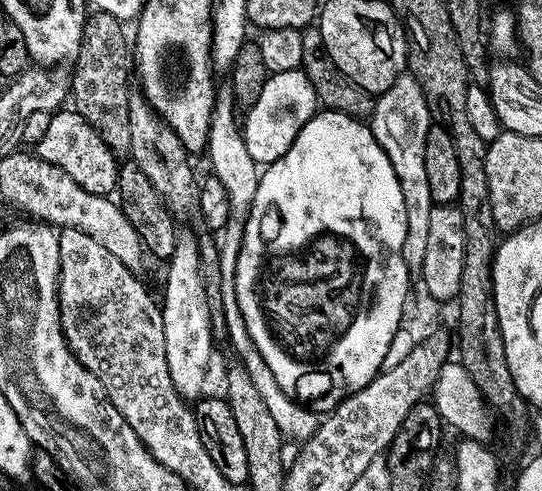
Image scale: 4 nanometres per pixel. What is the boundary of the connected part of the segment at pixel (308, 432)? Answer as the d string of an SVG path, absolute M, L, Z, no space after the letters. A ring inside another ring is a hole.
M224 258L221 263L221 274L223 277L223 302L225 304L225 314L227 317L226 332L229 333L233 347L235 349L234 358L242 363L245 373L253 380L253 385L257 393L261 393L261 401L265 401L265 406L269 409L269 414L273 416L273 421L277 421L277 429L282 433L284 440L306 441L313 437L315 430L319 428L320 416L315 416L314 410L300 405L295 400L284 394L283 390L277 385L277 377L273 377L269 365L265 365L265 357L257 350L257 345L253 345L253 337L249 337L249 329L245 325L245 317L241 317L241 309L237 303L237 293L235 292L235 260L234 258Z

